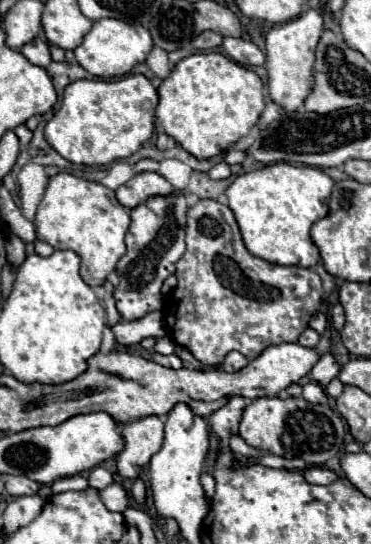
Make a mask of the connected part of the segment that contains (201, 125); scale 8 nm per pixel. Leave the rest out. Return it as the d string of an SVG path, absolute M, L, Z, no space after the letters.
M195 53L181 59L157 91L157 123L197 159L219 155L249 135L265 109L261 77L221 53Z

